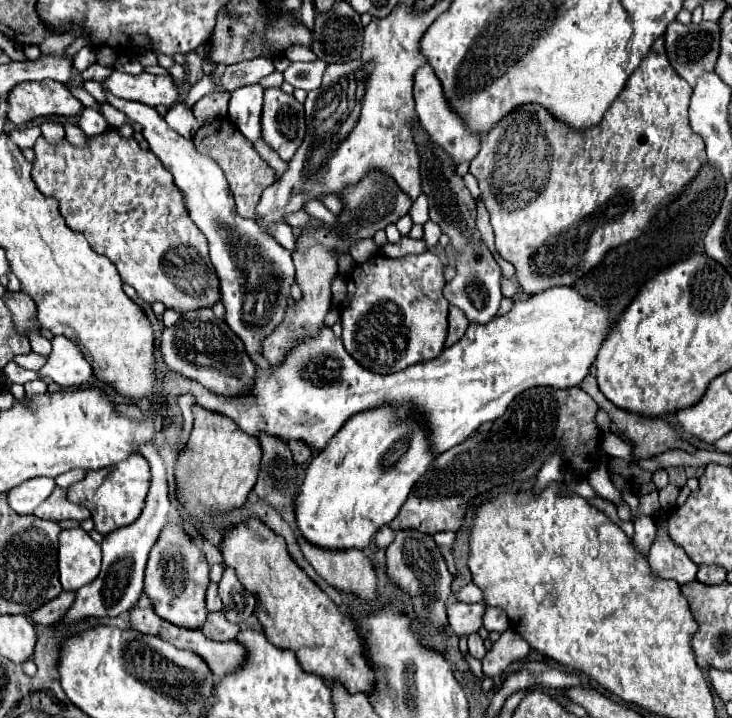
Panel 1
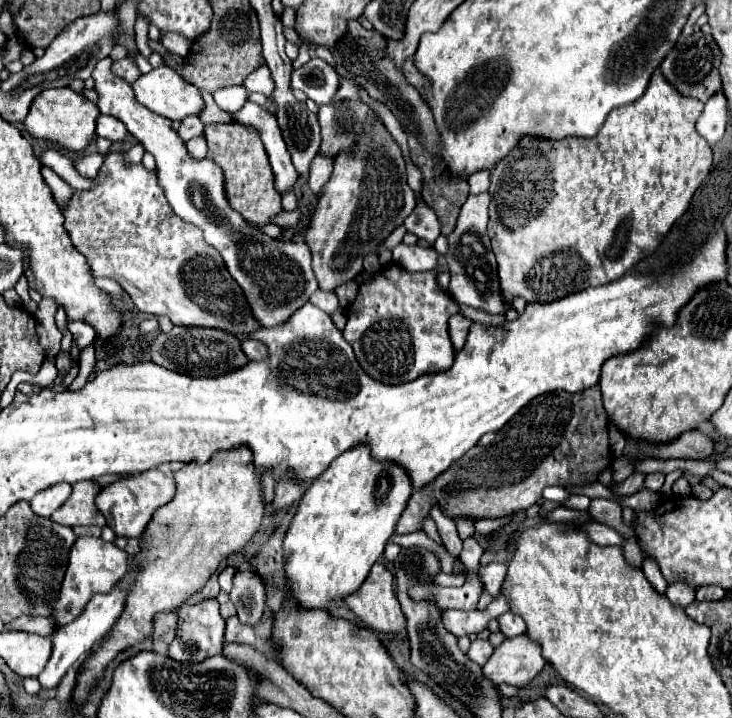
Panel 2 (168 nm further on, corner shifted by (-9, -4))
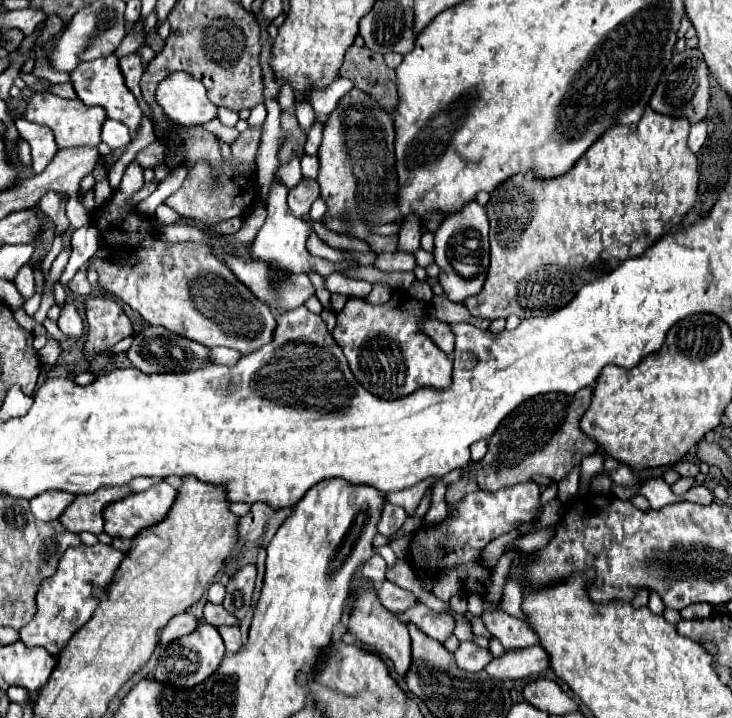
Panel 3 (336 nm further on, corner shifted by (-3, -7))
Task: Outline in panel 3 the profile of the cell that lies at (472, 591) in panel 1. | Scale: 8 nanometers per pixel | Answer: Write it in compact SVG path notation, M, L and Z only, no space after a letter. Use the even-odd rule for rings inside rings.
M385 580L385 582L381 584L381 588L377 590L377 594L379 594L379 598L381 598L381 604L383 604L387 610L395 612L395 614L401 614L401 612L405 612L407 608L411 608L411 606L417 604L417 598L415 598L409 590L403 590L403 588L399 588L397 584L393 584L393 582L389 582L389 580Z

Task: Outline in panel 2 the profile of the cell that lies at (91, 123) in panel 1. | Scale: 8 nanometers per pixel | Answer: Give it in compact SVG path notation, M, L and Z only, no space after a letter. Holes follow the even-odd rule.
M101 115L101 117L97 119L97 135L117 143L117 141L123 141L123 139L125 139L127 127L125 127L119 119L115 119L115 117L111 117L111 115Z

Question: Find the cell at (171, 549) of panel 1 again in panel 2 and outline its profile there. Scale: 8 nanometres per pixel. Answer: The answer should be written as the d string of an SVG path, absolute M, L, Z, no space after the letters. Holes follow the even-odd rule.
M209 599L197 605L183 605L177 613L179 613L177 639L169 645L169 653L167 653L171 659L177 659L179 663L201 663L203 659L219 655L223 651L225 619L219 615L217 599Z

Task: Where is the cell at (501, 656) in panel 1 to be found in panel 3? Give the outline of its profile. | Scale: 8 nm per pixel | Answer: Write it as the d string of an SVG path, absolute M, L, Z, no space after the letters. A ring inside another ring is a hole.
M535 644L529 648L505 650L503 656L493 658L489 662L485 672L497 680L525 680L537 678L539 672L543 672L547 666L549 666L547 652L539 644Z

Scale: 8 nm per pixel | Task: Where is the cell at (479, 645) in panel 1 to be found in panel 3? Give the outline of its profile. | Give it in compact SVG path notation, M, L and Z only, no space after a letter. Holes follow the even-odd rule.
M461 642L461 646L455 652L457 666L467 672L481 672L491 660L491 652L487 648L477 646L475 642Z

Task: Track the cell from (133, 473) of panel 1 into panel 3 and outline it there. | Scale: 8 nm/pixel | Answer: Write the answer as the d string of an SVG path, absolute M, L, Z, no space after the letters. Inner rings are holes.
M161 480L145 492L129 494L127 498L111 502L103 510L105 532L111 538L133 538L139 530L163 520L175 496L177 490L173 490L165 480Z

